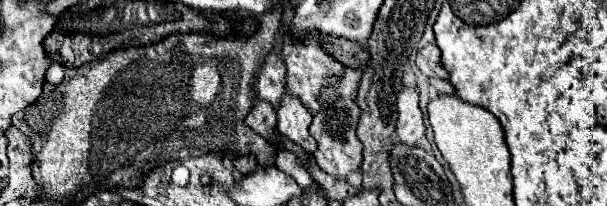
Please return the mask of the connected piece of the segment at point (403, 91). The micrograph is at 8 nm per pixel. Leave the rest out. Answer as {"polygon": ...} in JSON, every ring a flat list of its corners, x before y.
{"polygon":[[402,86,396,98,396,108,398,108,398,138,404,144,418,146,418,138,424,136,424,118,422,110,418,106,420,96,418,88,408,88]]}

